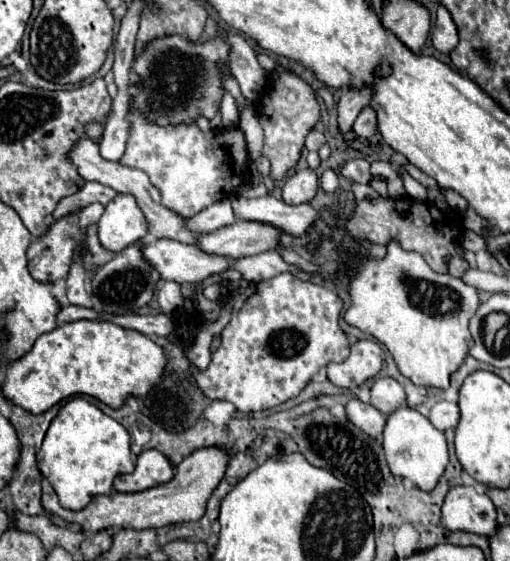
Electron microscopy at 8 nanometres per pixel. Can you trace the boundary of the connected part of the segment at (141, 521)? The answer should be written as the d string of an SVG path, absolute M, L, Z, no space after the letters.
M202 447L190 453L178 467L172 481L140 491L140 493L118 493L114 491L110 497L100 495L90 501L90 505L82 511L68 511L58 503L58 497L52 489L52 485L44 479L42 481L42 505L48 513L60 515L64 521L78 523L84 533L98 533L108 527L120 527L120 529L160 529L174 523L186 523L186 521L198 521L206 513L206 503L212 495L212 491L222 481L226 469L230 463L230 453L222 447Z

